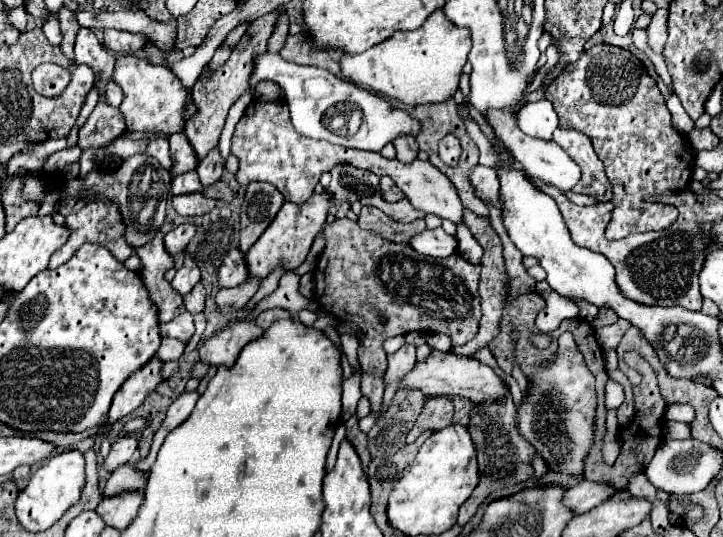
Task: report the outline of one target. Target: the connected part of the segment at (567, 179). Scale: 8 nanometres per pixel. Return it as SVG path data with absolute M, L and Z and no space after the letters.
M502 109L488 111L486 121L494 129L496 137L504 143L504 147L512 153L512 157L524 165L528 175L538 177L540 181L544 181L548 185L554 185L560 191L570 191L580 181L580 167L564 153L564 149L558 147L554 141L544 141L544 139L534 139L534 137L524 135L518 129L516 117L514 117L514 113L510 109L506 109L506 111L502 111Z

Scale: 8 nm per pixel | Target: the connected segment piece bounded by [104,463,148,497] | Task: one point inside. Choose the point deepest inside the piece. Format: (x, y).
(126, 478)

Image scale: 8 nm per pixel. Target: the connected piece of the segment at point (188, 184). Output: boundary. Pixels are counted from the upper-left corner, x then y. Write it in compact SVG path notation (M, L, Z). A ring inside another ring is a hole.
M196 171L182 173L182 175L178 175L178 177L172 179L172 195L192 193L192 191L198 191L198 189L200 189L200 179L198 179Z

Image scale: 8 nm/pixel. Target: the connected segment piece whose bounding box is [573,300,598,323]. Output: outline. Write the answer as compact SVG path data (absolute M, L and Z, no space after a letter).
M574 301L576 305L580 308L580 319L586 320L589 323L593 322L595 319L596 315L598 314L598 308L595 305L592 305L590 303L586 303L586 301Z

